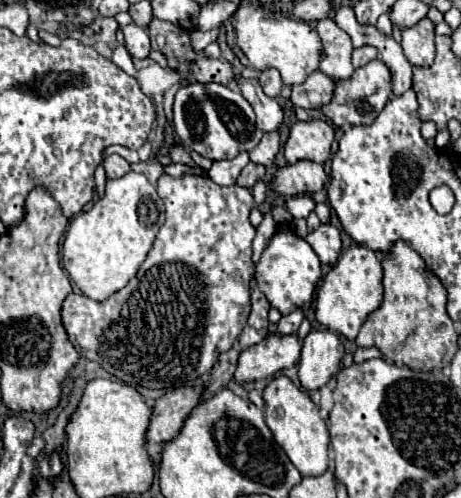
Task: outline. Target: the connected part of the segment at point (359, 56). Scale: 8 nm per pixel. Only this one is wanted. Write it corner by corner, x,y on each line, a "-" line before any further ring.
361,47
361,49
355,49
355,51
353,51
353,65
355,65
355,69
367,65
367,63
373,61
373,59
377,59
377,53
375,53
375,49
371,49
371,47

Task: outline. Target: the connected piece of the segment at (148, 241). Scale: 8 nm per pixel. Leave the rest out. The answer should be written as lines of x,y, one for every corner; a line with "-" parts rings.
129,171
121,179
107,179
105,197
91,211
79,213
69,221
63,241
63,267
83,295
101,303
137,275
163,221
163,201
143,173

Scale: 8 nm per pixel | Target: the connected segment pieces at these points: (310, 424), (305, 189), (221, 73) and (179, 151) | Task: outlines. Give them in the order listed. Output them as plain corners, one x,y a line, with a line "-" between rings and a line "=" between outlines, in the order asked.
281,375
271,379
271,383
263,391
263,399
267,401
265,409
267,425
273,431
275,441
291,459
291,463
299,469
303,477
323,475
329,465
329,431
319,415
317,405
309,399
307,391
295,387
295,383
289,377
=
299,161
275,173
275,189
281,195
315,193
325,187
325,181
327,181
327,173
323,165
313,161
=
153,19
151,25
149,25
149,37
151,37
153,49
155,51
159,49
165,55
167,65
181,77
181,85
191,85
191,83
221,83
221,85
229,85
237,77
237,73
235,73
235,69
233,69
233,65
229,61
211,59
211,57
195,51
193,45
191,45
191,33
185,31
185,29
179,29
177,25
171,25
169,21
=
181,145
171,147
171,149
169,149
169,155
171,155
171,159
173,159
175,163
183,163
183,165
189,165
189,167
197,167
195,161
191,159
191,155
189,155

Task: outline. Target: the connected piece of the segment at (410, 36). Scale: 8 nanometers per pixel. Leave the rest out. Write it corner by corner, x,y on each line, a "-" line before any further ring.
429,19
419,21
419,25
403,29
403,41
401,47
405,51
405,57
411,61
411,65
417,67
429,67
435,59
435,33
433,23

